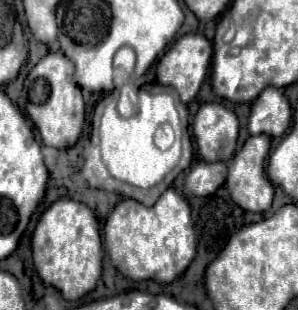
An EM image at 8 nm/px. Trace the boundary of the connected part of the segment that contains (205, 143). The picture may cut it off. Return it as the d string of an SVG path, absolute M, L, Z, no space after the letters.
M204 103L192 123L198 155L204 161L228 161L236 151L238 117L222 103Z

